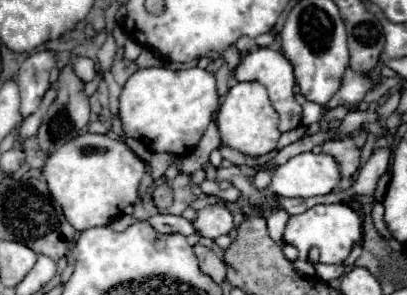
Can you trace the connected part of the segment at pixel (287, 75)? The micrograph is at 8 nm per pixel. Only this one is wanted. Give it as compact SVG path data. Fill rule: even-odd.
M254 48L254 50L246 52L234 70L234 78L238 82L260 82L268 90L270 102L280 116L280 126L278 126L280 132L288 132L302 124L302 118L300 118L302 106L298 102L294 102L294 92L292 92L292 88L294 88L292 66L280 52L276 52L272 48Z

